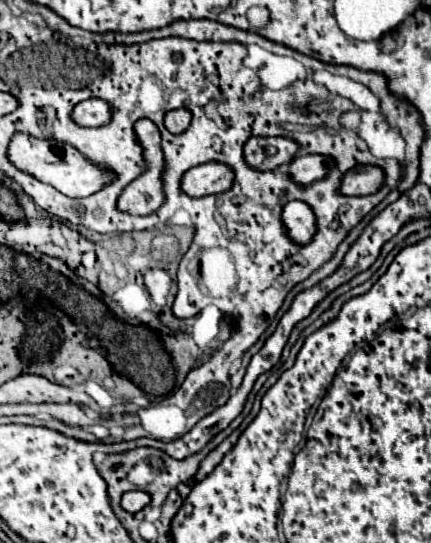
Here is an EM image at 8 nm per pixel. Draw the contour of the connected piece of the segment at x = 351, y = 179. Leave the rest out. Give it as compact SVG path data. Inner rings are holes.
M354 166L342 176L340 194L344 196L366 196L374 194L384 182L384 174L378 166Z

